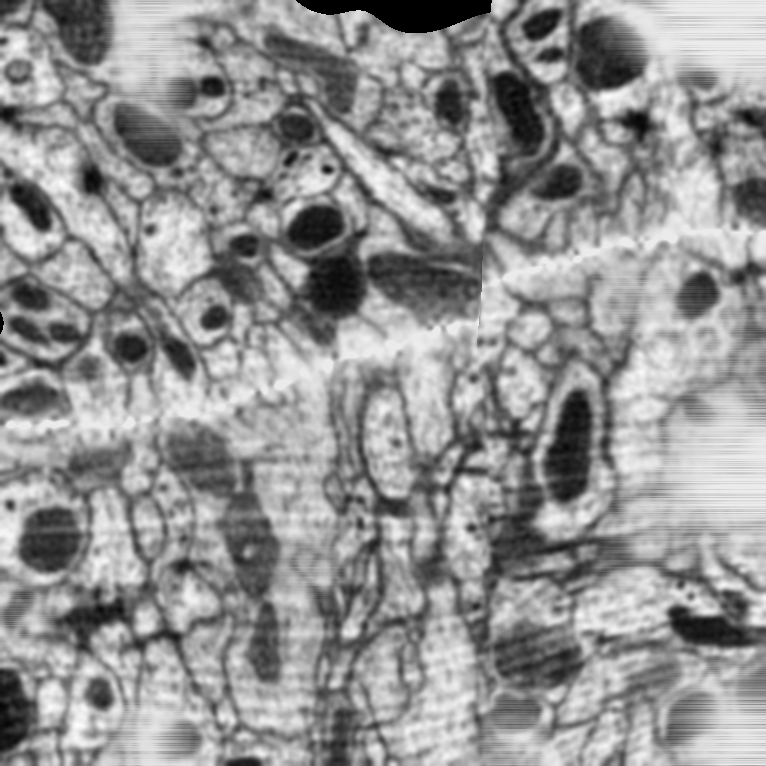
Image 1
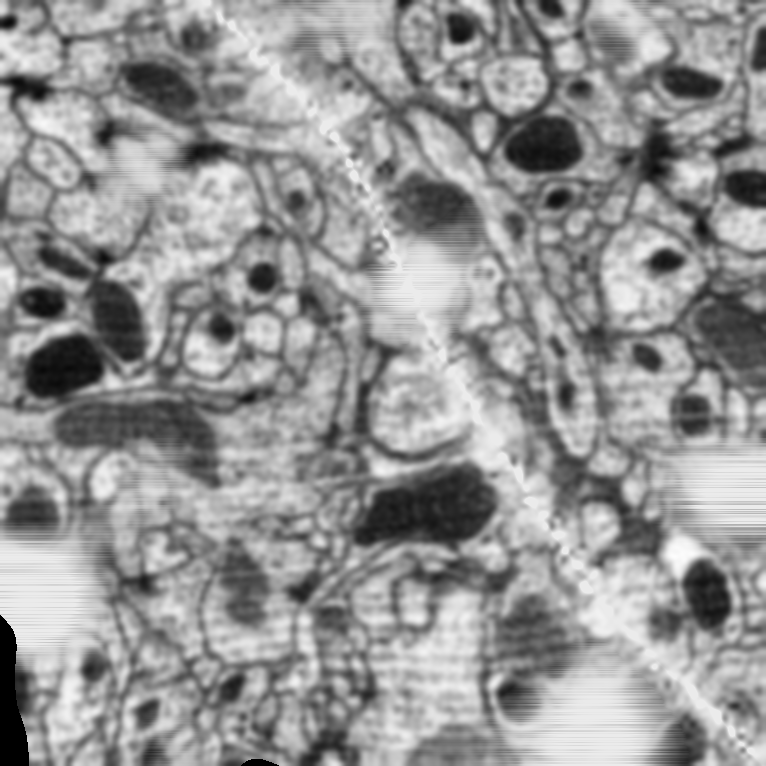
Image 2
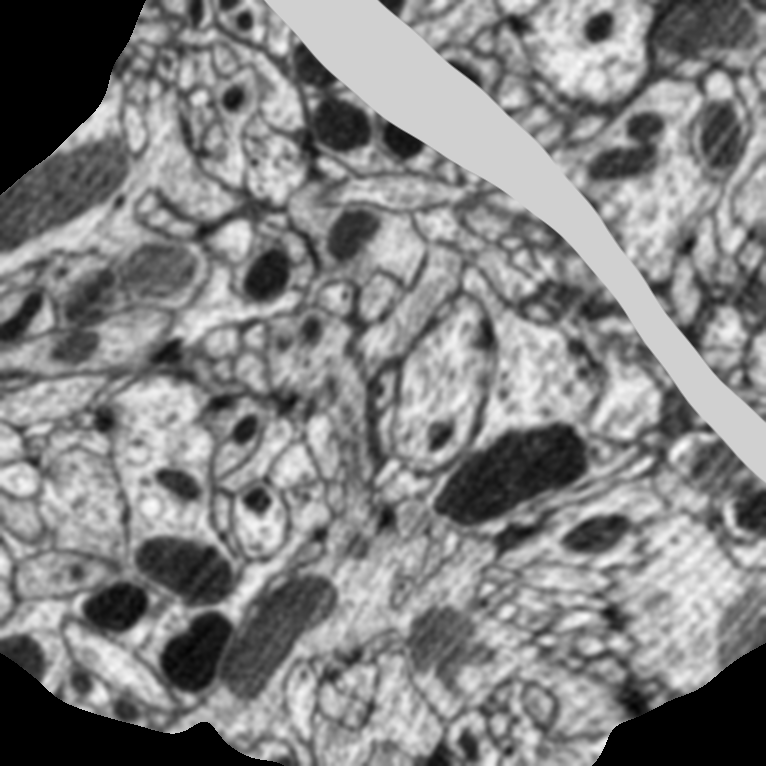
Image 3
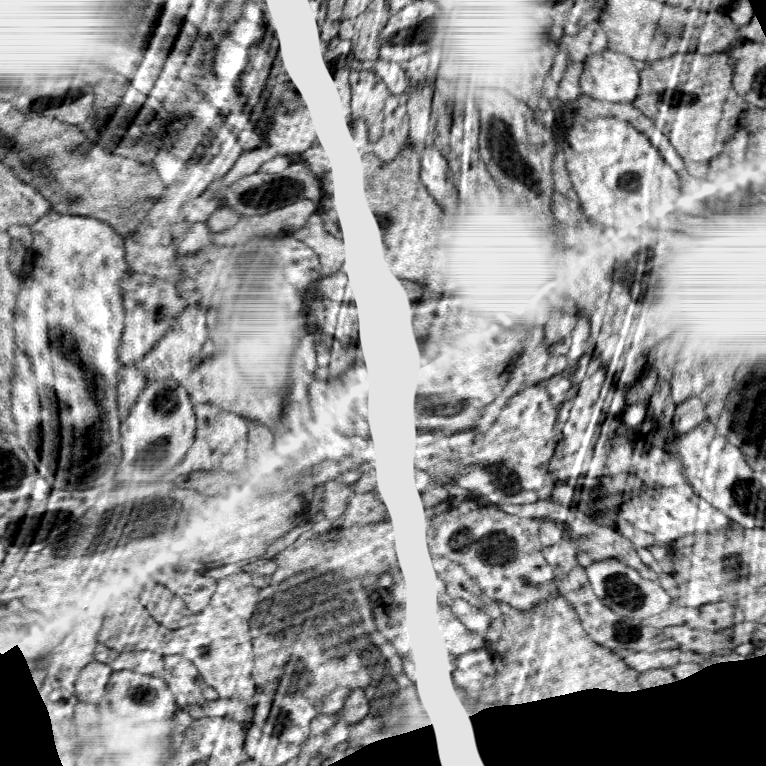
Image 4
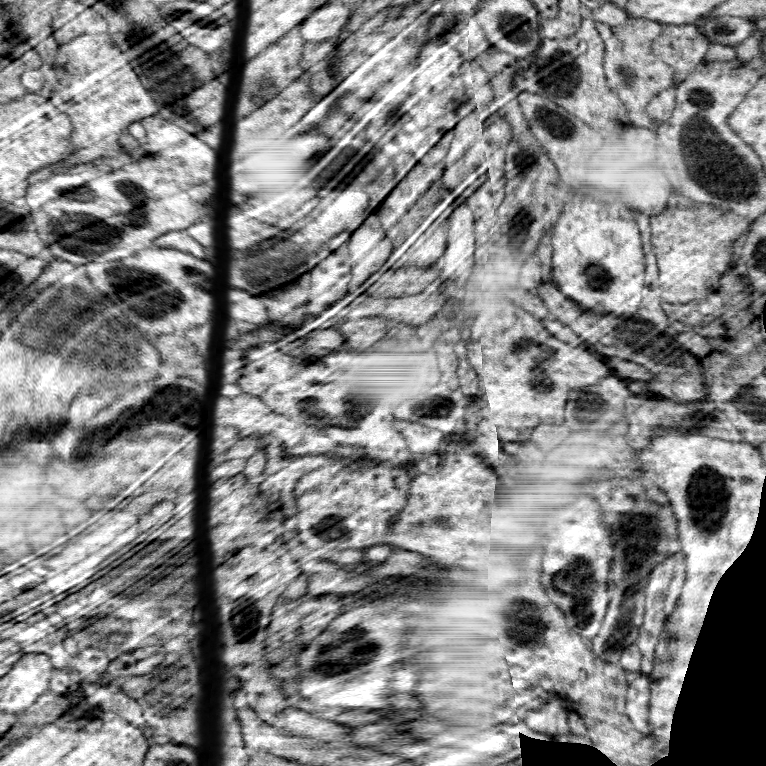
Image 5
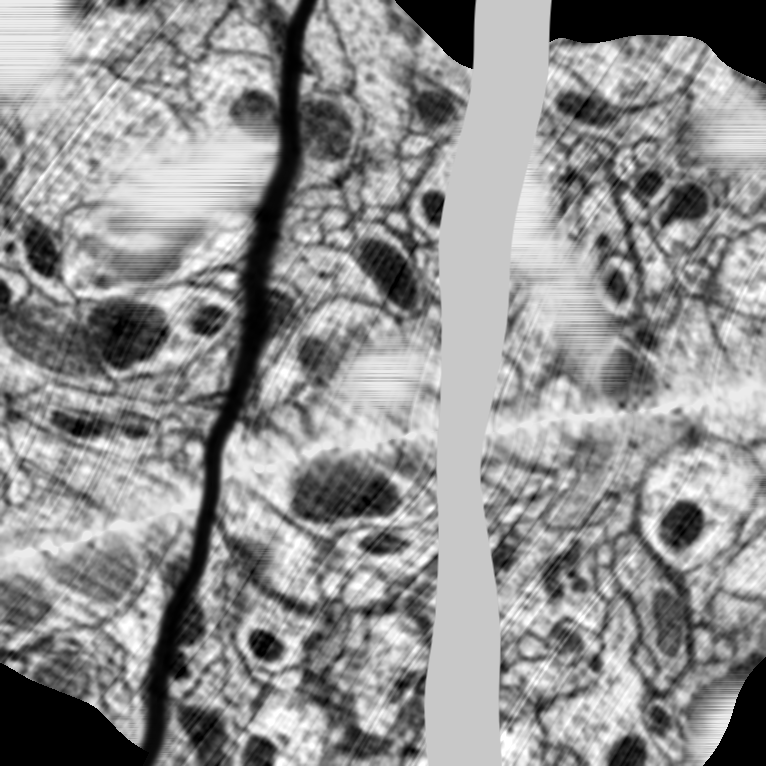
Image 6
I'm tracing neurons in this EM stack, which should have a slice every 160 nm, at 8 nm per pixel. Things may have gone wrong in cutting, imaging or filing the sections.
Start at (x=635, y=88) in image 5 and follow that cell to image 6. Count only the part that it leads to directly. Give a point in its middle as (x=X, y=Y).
(x=756, y=349)

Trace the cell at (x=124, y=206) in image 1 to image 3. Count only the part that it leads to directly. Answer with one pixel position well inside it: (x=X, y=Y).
(x=96, y=440)

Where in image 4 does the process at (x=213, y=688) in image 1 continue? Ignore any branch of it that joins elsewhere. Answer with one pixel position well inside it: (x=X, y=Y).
(x=216, y=640)

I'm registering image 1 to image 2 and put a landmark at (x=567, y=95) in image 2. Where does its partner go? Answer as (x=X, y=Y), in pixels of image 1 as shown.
(x=568, y=130)

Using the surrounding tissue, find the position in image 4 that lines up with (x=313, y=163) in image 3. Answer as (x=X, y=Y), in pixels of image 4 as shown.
(x=407, y=132)

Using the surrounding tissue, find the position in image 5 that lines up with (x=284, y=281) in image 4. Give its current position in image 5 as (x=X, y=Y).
(x=309, y=270)

